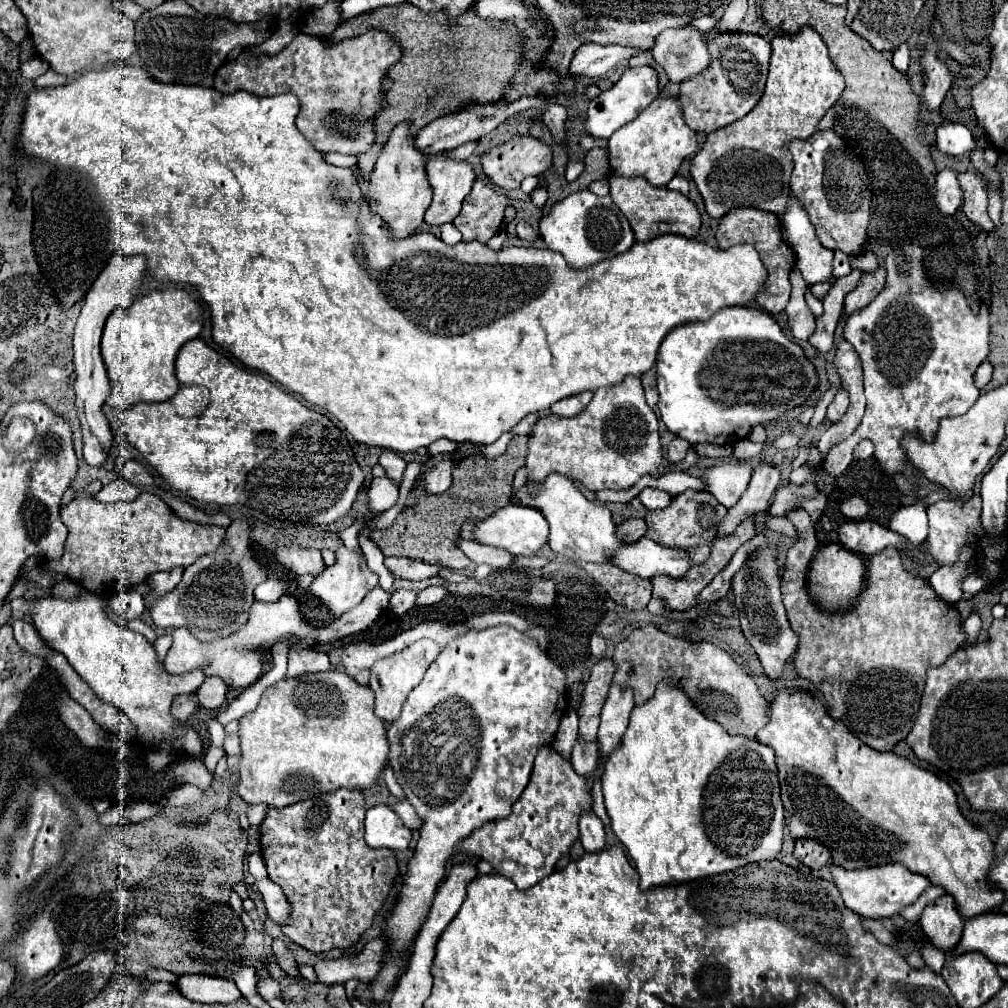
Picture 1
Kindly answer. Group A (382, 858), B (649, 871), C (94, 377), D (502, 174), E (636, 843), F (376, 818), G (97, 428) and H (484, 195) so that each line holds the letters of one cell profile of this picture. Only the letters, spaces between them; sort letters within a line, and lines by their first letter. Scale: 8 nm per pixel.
A
B E
C G
D
F
H

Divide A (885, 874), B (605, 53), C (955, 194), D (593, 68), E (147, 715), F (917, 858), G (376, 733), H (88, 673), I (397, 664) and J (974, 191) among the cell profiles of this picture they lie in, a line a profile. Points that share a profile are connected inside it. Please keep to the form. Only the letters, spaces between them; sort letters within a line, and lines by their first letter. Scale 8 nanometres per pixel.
A
B D
C
E H
F
G
I
J

